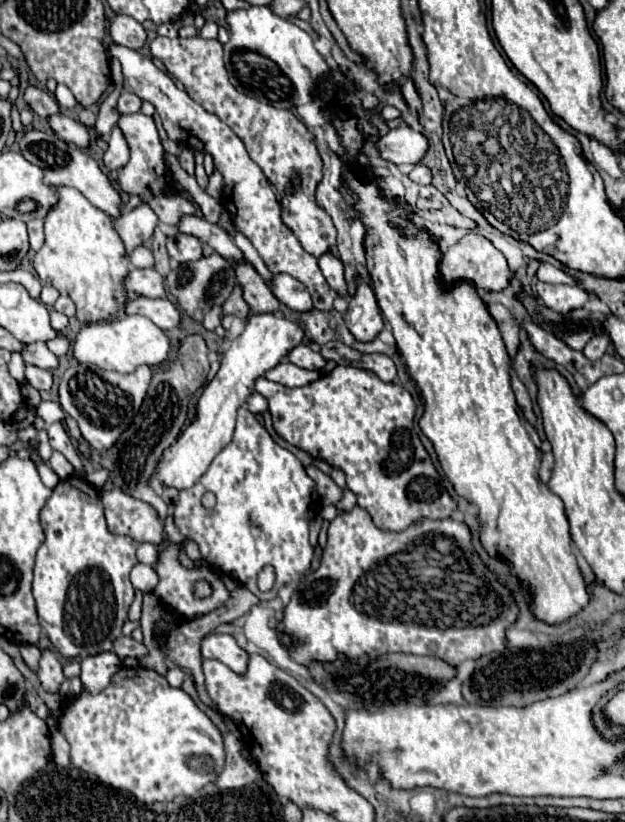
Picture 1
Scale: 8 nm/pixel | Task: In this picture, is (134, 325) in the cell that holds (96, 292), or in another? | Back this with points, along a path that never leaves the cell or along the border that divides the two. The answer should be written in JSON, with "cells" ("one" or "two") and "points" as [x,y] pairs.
{"cells":"two","points":[[80,325],[108,321],[109,319],[113,319],[113,317],[117,316],[120,313]]}

